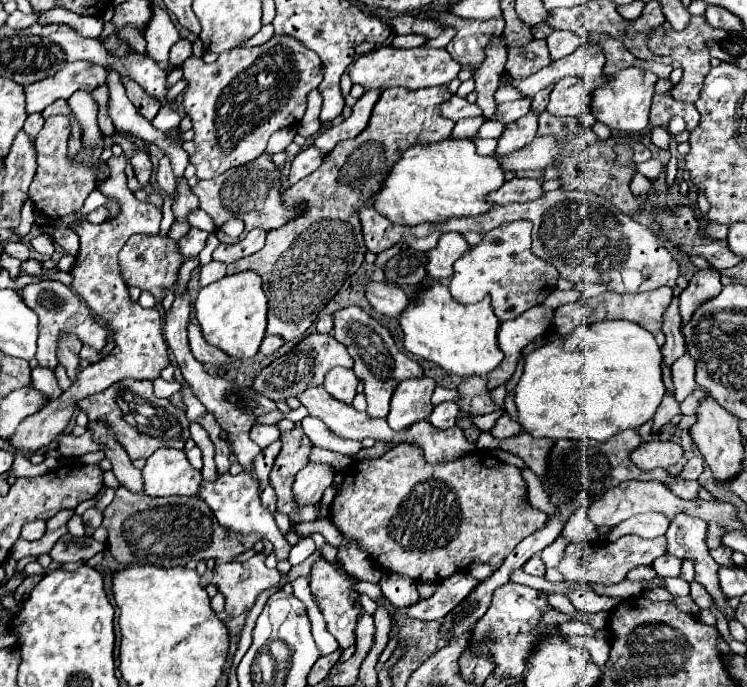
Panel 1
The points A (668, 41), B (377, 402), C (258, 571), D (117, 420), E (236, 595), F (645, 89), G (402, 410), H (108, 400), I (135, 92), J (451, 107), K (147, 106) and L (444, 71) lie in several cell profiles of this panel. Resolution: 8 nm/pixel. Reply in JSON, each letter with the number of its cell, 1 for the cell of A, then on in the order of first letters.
{"A":1,"B":2,"C":3,"D":4,"E":3,"F":5,"G":6,"H":4,"I":7,"J":8,"K":7,"L":9}

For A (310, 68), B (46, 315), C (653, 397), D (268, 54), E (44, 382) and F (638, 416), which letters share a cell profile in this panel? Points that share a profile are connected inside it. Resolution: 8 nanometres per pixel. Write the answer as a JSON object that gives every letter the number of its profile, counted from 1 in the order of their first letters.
{"A":1,"B":2,"C":3,"D":1,"E":4,"F":3}

